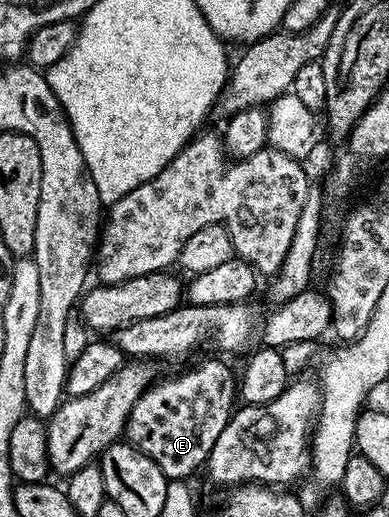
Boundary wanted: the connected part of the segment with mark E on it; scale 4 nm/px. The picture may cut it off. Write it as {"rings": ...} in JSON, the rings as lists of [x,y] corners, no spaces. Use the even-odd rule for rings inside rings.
{"rings":[[[208,359],[205,363],[200,363],[197,367],[192,367],[189,371],[184,371],[181,375],[172,375],[169,379],[161,378],[152,384],[142,397],[134,405],[134,409],[128,418],[126,428],[127,442],[146,453],[158,469],[170,481],[184,481],[196,470],[203,468],[208,462],[210,453],[214,449],[214,441],[222,437],[222,429],[226,429],[229,419],[234,414],[232,402],[238,399],[238,375],[231,371],[220,359]]]}

